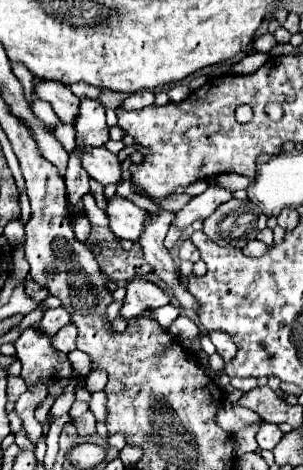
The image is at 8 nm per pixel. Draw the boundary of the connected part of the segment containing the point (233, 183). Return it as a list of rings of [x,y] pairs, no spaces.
[[[222,174],[222,176],[216,178],[214,184],[224,184],[224,186],[228,186],[232,192],[236,192],[236,190],[244,190],[244,188],[248,188],[250,178],[246,178],[246,176],[238,176],[238,174]]]

